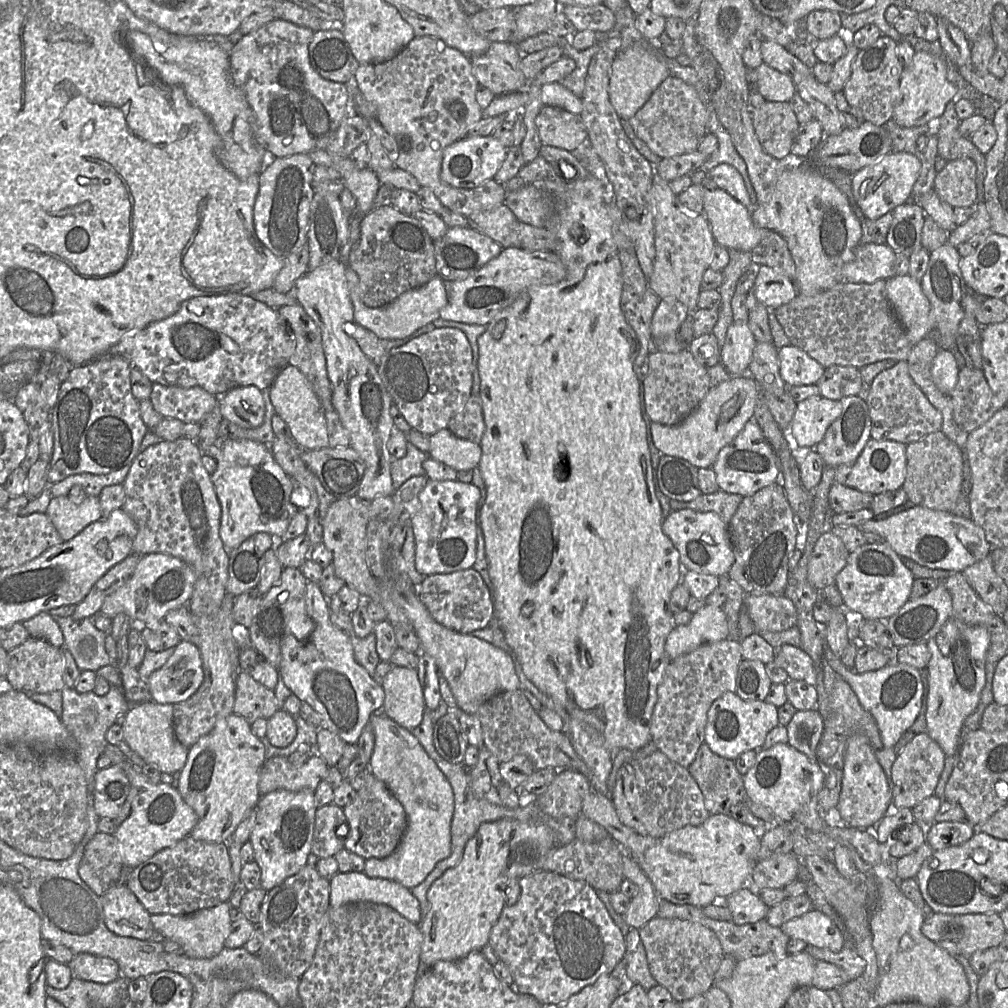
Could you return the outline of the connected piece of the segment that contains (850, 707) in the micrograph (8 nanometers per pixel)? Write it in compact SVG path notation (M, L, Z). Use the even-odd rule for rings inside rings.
M823 659L823 683L828 696L828 716L824 719L824 729L817 746L818 763L824 773L823 786L818 794L818 804L822 810L836 810L838 804L843 776L843 764L846 744L853 734L865 735L873 749L875 757L882 766L888 784L892 784L892 765L896 759L894 748L886 747L872 715L864 709L851 686L841 678Z

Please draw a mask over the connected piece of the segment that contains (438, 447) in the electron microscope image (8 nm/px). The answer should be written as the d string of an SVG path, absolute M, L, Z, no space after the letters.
M447 427L430 435L430 447L427 454L428 457L459 472L478 467L482 449L480 444L457 437Z

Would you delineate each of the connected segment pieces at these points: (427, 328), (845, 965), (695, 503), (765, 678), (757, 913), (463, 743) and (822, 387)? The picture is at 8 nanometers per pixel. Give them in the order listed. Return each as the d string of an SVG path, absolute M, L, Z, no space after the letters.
M355 322L346 323L346 332L350 334L358 343L365 355L375 364L378 364L382 357L391 349L406 344L411 339L426 334L434 330L433 322L423 325L414 333L403 339L383 339L378 337L374 332Z
M848 937L845 946L838 952L808 944L804 950L815 960L822 960L839 966L847 975L848 981L863 975L866 961L857 953L853 941Z
M717 490L710 494L701 494L697 498L683 502L670 500L671 510L693 509L695 511L717 513L728 524L744 497L739 494Z
M746 659L740 662L736 677L736 693L743 700L764 701L771 685L772 681L763 662Z
M753 887L740 888L727 896L725 903L736 925L758 922L766 917L769 910Z
M446 714L433 726L433 743L437 753L452 764L462 764L469 744L458 719Z
M834 365L825 369L817 382L820 395L830 400L840 400L859 394L863 380L858 368Z

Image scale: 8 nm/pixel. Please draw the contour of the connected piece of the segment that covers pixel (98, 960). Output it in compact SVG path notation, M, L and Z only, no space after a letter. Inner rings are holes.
M88 953L74 954L69 965L73 977L108 984L120 977L120 968L116 961L108 957Z

